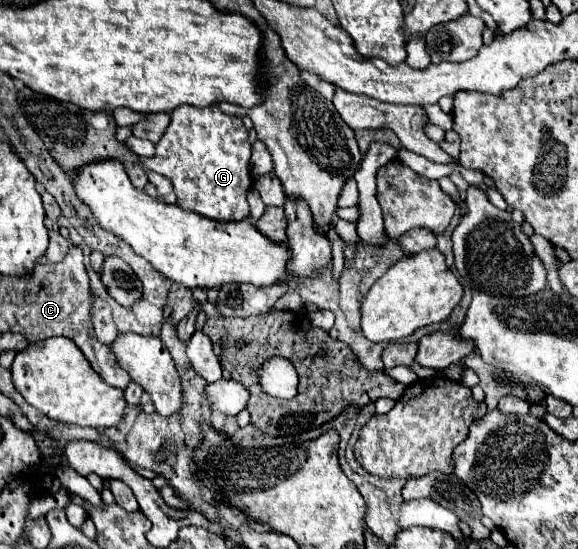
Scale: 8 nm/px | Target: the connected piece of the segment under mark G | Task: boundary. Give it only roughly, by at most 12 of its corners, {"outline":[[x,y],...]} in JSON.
{"outline":[[179,107],[145,169],[177,205],[249,217],[251,143],[241,117]]}

